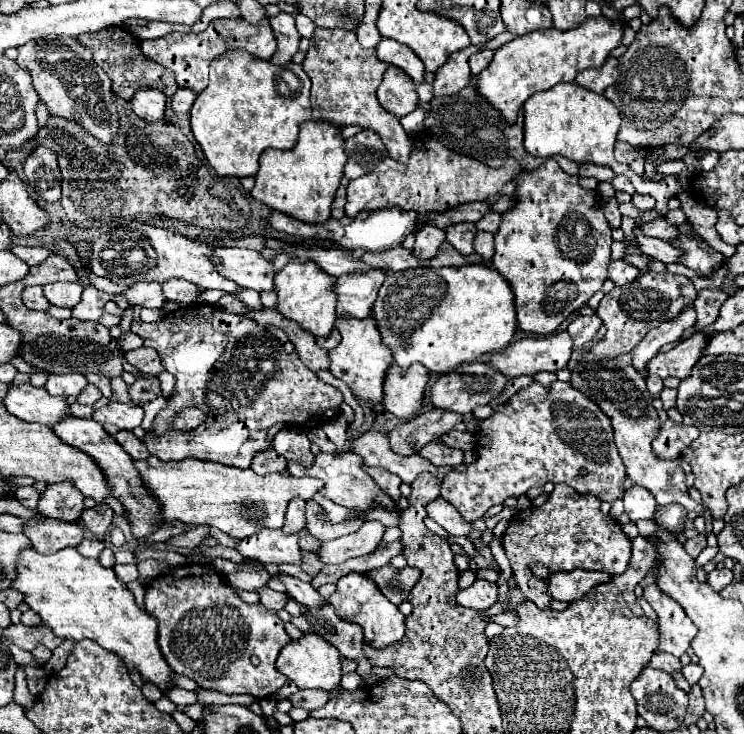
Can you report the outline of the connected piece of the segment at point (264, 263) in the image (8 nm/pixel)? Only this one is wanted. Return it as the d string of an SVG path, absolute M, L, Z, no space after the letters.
M221 247L213 249L213 255L221 261L215 269L237 285L255 291L271 291L275 287L273 265L259 251Z

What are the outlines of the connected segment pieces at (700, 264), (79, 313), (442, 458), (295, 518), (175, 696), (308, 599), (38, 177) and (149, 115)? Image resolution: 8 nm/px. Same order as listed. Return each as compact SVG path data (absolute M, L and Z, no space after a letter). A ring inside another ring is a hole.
M683 233L679 235L679 241L673 243L675 247L683 249L685 255L681 257L679 263L695 269L695 271L701 271L703 277L711 277L713 275L713 267L723 263L723 255L715 253L713 249L709 249L709 245L699 237L685 237Z
M85 287L83 289L83 297L81 301L73 307L73 319L79 319L79 321L99 321L101 315L105 313L105 303L113 299L109 293L105 291L99 291L95 287Z
M433 441L427 447L423 447L419 451L419 455L429 459L437 467L455 467L455 465L463 463L463 451L461 449L451 449L439 441Z
M293 499L287 507L287 515L285 515L285 525L283 531L287 535L291 533L299 533L305 527L305 501L303 499Z
M175 687L175 689L171 689L169 693L167 693L167 697L169 699L173 699L179 707L185 707L185 705L195 705L195 703L199 703L199 699L197 699L197 695L195 693L191 693L191 691L185 691L185 689L179 689L179 687Z
M281 575L279 579L285 583L287 593L289 593L297 603L301 603L301 605L305 605L305 607L309 607L309 609L327 605L327 599L323 599L323 597L317 593L317 589L311 587L309 583L303 583L303 581L299 581L299 579L291 577L291 575Z
M37 147L25 161L25 177L41 199L53 203L61 199L61 171L57 155L47 147Z
M141 89L131 101L131 109L145 121L163 121L167 97L155 89Z

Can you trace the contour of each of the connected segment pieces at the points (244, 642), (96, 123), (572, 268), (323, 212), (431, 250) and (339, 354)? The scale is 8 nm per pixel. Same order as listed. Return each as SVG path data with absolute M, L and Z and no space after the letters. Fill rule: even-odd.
M185 565L169 569L147 587L145 609L159 621L159 645L171 669L179 675L195 679L203 689L213 689L225 695L247 693L255 699L263 699L273 695L287 681L287 677L275 669L279 651L291 643L291 637L285 633L285 623L279 619L277 611L265 609L261 603L245 603L215 567Z
M35 41L19 47L17 63L19 67L29 69L33 87L51 115L79 123L79 127L89 131L89 135L95 135L95 139L99 139L103 145L113 143L119 131L115 93L111 91L109 75L97 67L91 51L87 51L83 45L79 47L79 43L43 45L43 41Z
M547 159L535 171L521 171L515 179L515 205L505 211L495 233L493 267L511 283L515 291L519 329L535 335L551 335L571 313L587 303L587 299L601 289L607 279L607 265L611 255L611 227L603 217L595 189L579 185L579 177L567 175L555 159Z
M313 119L305 121L301 125L299 131L299 141L293 149L289 151L281 151L281 149L267 149L261 155L261 167L255 175L255 187L251 191L251 195L269 205L275 211L287 213L295 219L303 219L305 223L323 223L331 217L331 203L335 197L335 191L339 189L341 177L343 177L343 165L347 161L345 155L345 147L343 147L345 139L341 135L341 127L331 127L331 123L315 123Z
M425 225L417 231L417 241L415 241L413 253L421 259L429 259L439 251L443 241L445 241L445 231L431 227L431 225Z
M369 313L367 319L355 319L351 315L343 315L343 319L337 319L335 327L343 339L335 349L329 351L329 357L331 357L329 371L335 377L343 379L357 397L367 399L367 401L381 401L385 371L393 363L393 357L391 357L391 349L385 347L381 341L373 315Z

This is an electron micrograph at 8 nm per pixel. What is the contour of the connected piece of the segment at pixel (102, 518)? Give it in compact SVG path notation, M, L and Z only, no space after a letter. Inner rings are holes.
M97 503L93 509L85 509L81 513L81 521L97 539L103 539L105 533L109 531L109 527L111 527L113 515L115 513L113 513L113 509L109 505Z

